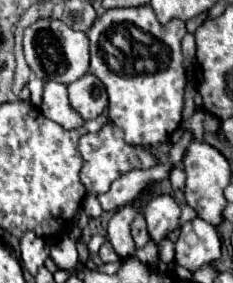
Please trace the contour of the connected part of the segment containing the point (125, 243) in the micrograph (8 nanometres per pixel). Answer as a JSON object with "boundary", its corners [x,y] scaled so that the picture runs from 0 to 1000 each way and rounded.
{"boundary":[[[532,728],[532,735],[489,749],[489,763],[464,792],[464,848],[472,848],[472,862],[489,869],[489,883],[515,912],[567,905],[584,890],[584,862],[558,834],[558,792],[567,792],[584,756],[592,756],[584,735]]]}

